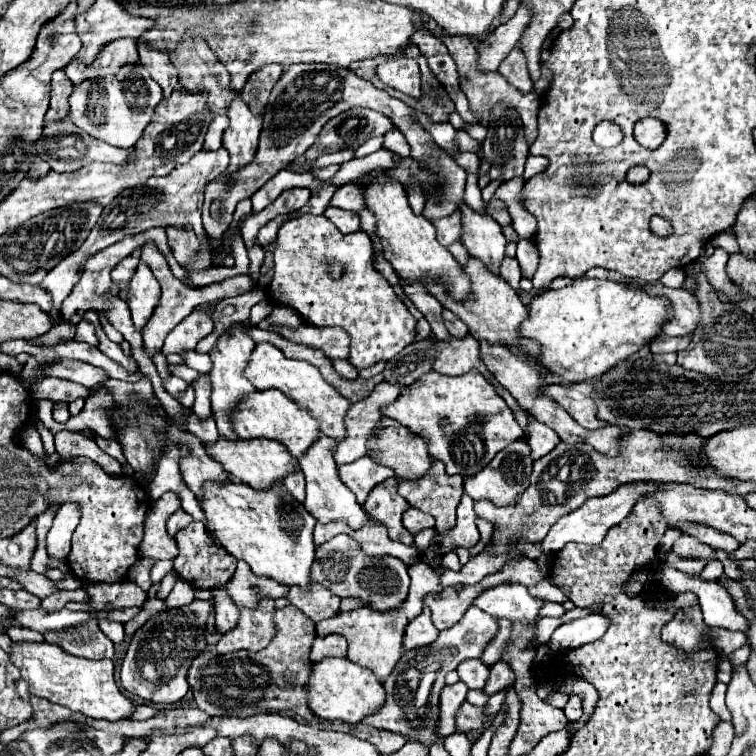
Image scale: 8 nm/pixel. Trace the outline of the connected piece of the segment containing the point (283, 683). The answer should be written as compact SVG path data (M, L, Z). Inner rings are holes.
M288 605L288 607L282 607L282 609L276 609L276 615L274 615L274 621L276 621L276 637L270 641L270 645L262 651L236 651L236 653L228 653L228 655L218 655L214 653L200 653L198 659L194 659L192 667L188 669L188 683L192 687L192 693L194 693L194 701L198 705L200 711L204 711L206 715L216 715L216 717L248 717L248 715L256 715L256 713L292 713L292 717L298 721L298 723L304 723L304 725L312 725L312 727L320 727L320 729L334 729L334 731L342 731L342 733L350 733L350 735L356 735L358 739L364 739L368 743L372 743L382 755L390 755L394 751L400 749L400 745L406 743L406 739L402 735L392 735L390 731L380 731L380 729L374 729L374 727L368 727L364 723L358 723L358 725L350 725L350 723L344 723L344 721L324 721L320 717L316 717L310 709L308 709L308 703L306 703L306 685L304 681L308 681L308 675L310 675L310 667L312 667L312 661L310 661L310 647L312 647L312 641L314 641L314 623L296 607Z

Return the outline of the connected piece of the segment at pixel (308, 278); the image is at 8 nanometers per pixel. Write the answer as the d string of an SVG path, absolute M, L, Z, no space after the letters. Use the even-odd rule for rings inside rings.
M302 215L280 227L276 243L276 273L268 287L268 299L296 309L308 325L342 327L352 339L348 361L356 369L388 361L414 341L416 319L372 267L372 243L364 231L344 235L324 215ZM336 263L344 267L340 279L332 279L326 271Z

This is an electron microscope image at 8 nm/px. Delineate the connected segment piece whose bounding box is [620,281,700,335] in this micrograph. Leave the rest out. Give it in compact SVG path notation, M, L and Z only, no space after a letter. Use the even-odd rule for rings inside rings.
M620 281L628 283L632 289L642 289L644 293L656 295L656 297L666 297L672 307L672 319L664 323L664 333L666 335L688 335L698 327L700 321L700 311L696 307L696 297L688 293L686 289L670 289L660 283L656 285L640 285L636 281Z

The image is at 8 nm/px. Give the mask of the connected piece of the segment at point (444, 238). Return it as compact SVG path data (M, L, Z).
M456 209L452 215L434 221L434 227L436 227L436 239L438 239L444 247L448 247L448 245L454 243L454 241L460 241L460 235L462 235L460 211Z

